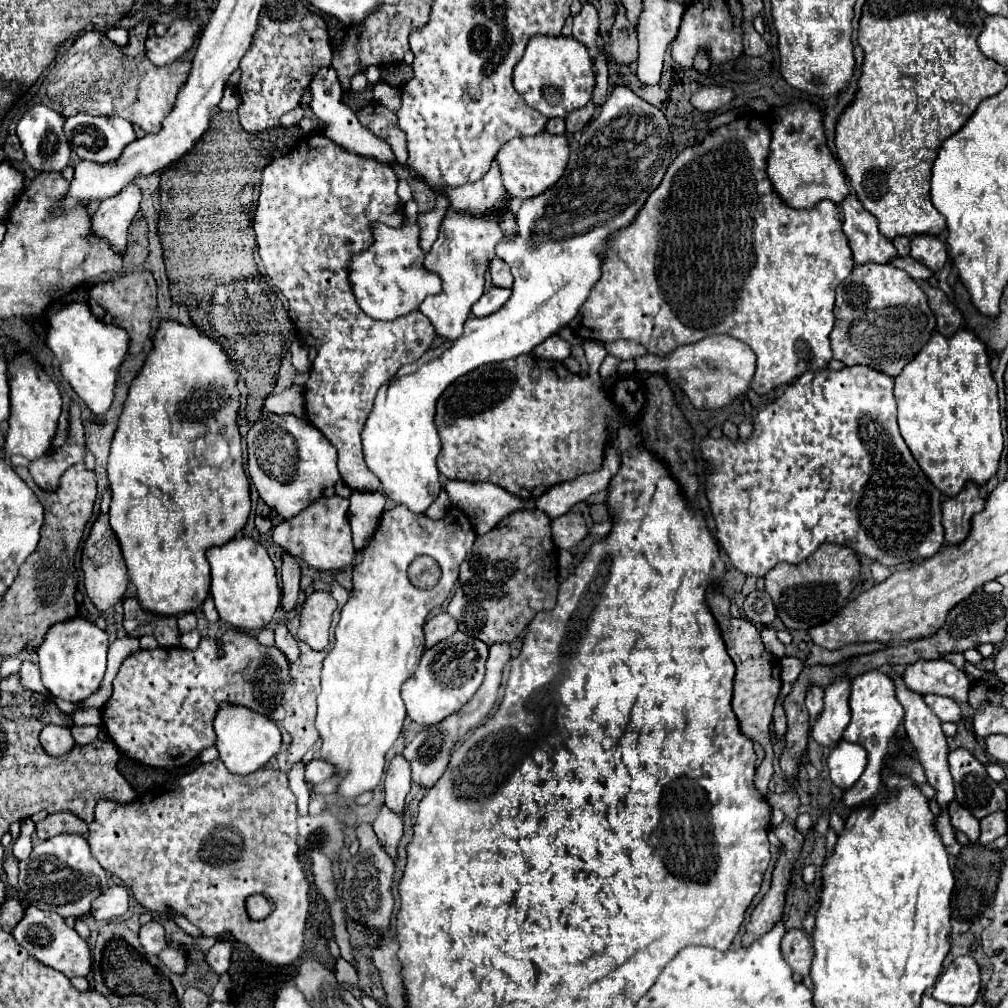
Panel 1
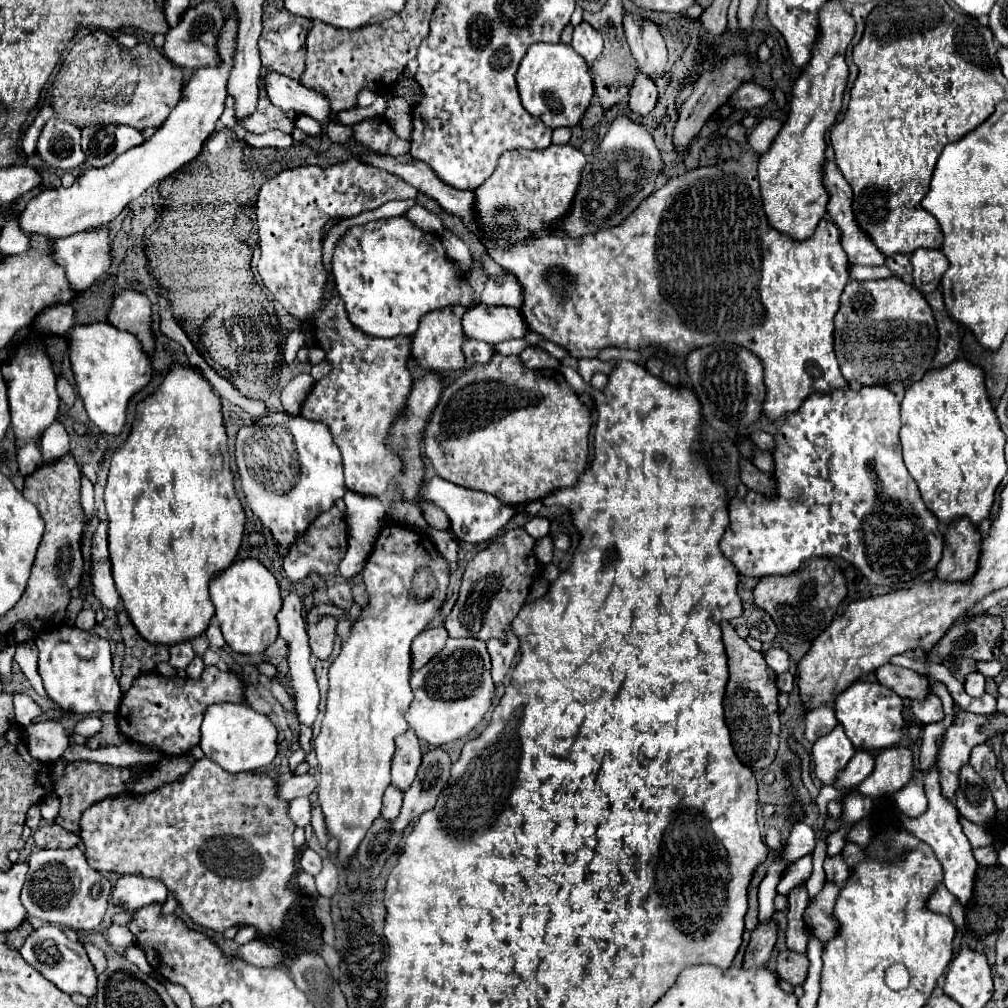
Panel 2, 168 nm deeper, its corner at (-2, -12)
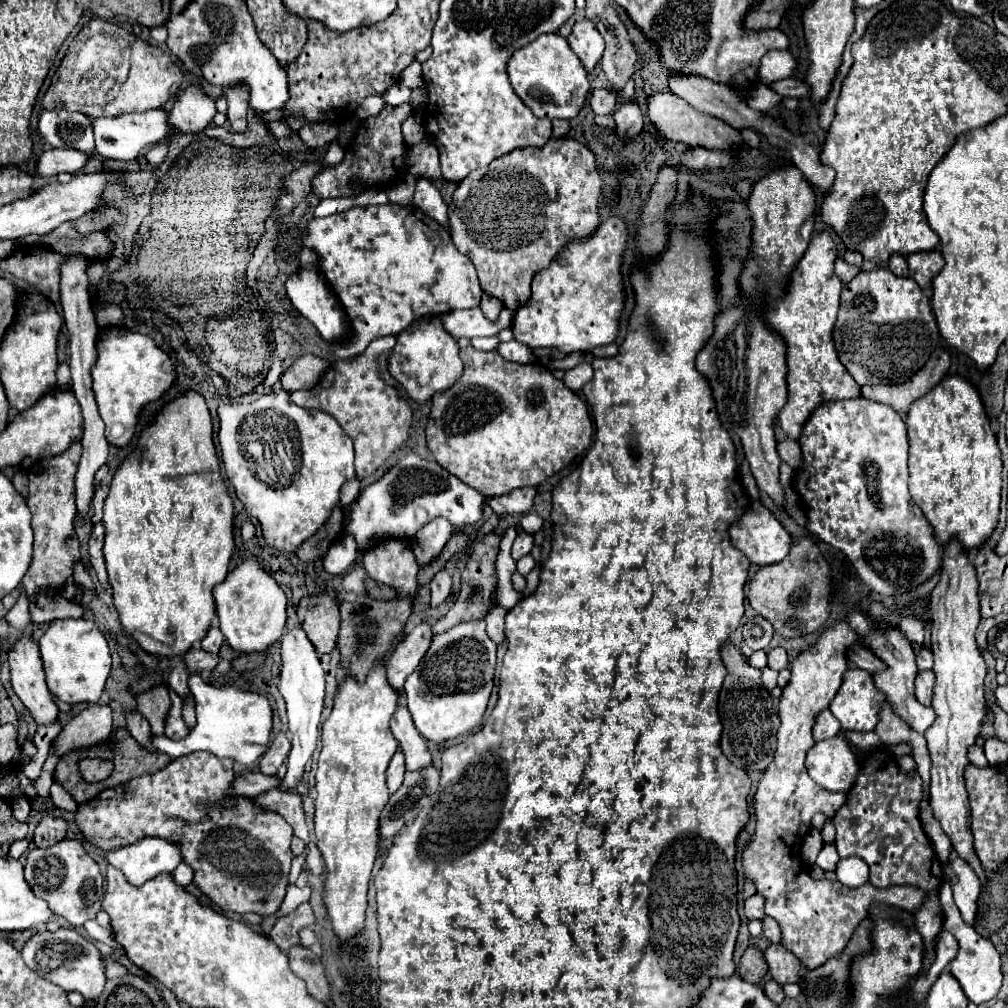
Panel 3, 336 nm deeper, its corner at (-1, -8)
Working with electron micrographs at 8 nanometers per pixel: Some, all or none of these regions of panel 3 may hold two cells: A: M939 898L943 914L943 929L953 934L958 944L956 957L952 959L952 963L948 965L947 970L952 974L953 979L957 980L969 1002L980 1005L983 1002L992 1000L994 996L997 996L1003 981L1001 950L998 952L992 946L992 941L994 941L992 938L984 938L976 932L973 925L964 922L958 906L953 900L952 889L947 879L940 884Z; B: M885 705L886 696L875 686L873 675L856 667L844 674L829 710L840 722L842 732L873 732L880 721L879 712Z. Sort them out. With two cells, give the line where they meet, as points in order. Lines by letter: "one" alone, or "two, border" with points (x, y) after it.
A: one
B: one

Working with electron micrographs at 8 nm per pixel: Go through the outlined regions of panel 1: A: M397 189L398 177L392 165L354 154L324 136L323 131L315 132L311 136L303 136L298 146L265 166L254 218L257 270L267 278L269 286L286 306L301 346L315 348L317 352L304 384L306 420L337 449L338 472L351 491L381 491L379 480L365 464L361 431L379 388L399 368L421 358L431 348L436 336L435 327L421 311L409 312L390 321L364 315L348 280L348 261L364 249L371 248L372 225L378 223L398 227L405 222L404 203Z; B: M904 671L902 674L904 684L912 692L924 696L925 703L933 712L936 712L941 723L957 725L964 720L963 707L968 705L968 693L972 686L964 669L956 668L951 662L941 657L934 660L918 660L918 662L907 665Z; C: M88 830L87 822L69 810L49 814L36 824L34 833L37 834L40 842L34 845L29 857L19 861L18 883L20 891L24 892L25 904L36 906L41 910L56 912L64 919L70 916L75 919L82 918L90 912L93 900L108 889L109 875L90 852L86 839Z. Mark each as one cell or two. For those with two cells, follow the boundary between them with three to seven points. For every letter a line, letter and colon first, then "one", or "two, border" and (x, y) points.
A: one
B: two, border (924, 697), (928, 693), (935, 693), (950, 697), (963, 706)
C: two, border (85, 837), (78, 833), (65, 832), (40, 841)

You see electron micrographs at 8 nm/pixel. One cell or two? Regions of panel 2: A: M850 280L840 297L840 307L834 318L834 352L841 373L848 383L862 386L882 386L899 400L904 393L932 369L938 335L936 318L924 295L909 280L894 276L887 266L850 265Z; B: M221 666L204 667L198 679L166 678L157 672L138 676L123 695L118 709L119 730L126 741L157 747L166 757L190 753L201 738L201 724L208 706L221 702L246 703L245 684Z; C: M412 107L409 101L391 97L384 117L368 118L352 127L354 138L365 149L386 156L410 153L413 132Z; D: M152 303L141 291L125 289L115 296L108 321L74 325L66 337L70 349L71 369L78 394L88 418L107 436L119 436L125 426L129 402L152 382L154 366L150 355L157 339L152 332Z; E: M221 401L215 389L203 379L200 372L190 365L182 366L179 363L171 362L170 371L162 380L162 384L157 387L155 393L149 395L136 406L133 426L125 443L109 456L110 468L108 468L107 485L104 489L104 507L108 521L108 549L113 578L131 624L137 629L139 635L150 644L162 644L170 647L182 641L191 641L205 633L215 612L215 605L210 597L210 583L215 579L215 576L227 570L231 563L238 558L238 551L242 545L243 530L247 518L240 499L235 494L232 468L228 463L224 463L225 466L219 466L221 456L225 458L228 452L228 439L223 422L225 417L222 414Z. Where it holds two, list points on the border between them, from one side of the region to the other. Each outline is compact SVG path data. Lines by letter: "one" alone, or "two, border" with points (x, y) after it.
A: two, border (893, 276), (861, 280), (850, 279)
B: one
C: two, border (384, 117), (389, 126), (402, 139), (409, 141)
D: two, border (107, 322), (114, 327), (130, 332), (149, 355)
E: one

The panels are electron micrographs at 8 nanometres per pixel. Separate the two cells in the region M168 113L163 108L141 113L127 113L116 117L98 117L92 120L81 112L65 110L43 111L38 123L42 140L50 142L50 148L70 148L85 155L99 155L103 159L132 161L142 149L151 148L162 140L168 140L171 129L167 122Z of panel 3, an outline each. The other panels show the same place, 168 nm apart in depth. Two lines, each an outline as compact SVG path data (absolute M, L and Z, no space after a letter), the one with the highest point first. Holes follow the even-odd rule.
M163 108L141 113L127 113L116 117L98 117L92 122L95 153L103 159L132 161L142 149L151 148L162 140L168 140L171 129L167 122L168 113Z
M65 110L43 111L38 123L42 140L50 142L50 148L70 148L85 155L95 155L92 132L93 120L81 112Z

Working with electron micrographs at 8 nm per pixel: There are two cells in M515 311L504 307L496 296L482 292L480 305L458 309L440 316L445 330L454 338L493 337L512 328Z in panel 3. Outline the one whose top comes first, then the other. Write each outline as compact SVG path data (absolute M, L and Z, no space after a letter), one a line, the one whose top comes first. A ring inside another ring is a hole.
M483 291L479 308L482 309L482 313L488 320L497 320L502 308L505 307L504 304L502 304L502 301L496 298L496 296L489 295Z
M479 306L470 309L458 309L440 316L445 330L454 338L493 337L502 330L512 328L515 311L502 308L497 320L488 320Z

